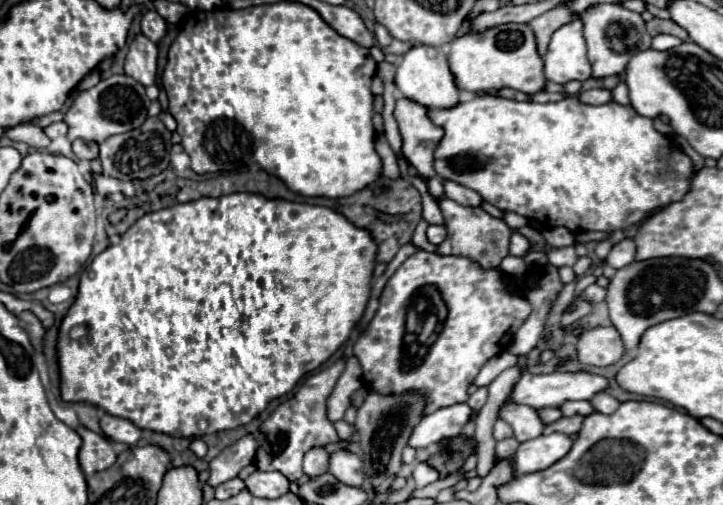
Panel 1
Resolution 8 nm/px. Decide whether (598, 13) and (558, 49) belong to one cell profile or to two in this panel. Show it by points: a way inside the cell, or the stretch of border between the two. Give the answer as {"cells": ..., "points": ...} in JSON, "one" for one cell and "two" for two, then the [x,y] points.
{"cells":"two","points":[[579,17],[583,25],[582,31],[586,40],[588,59],[593,69],[593,77]]}

